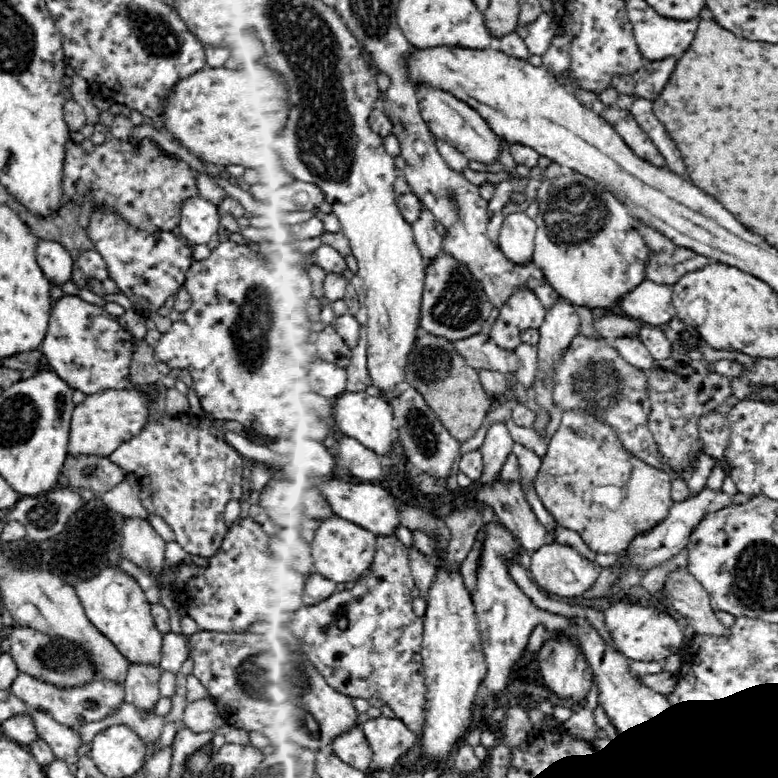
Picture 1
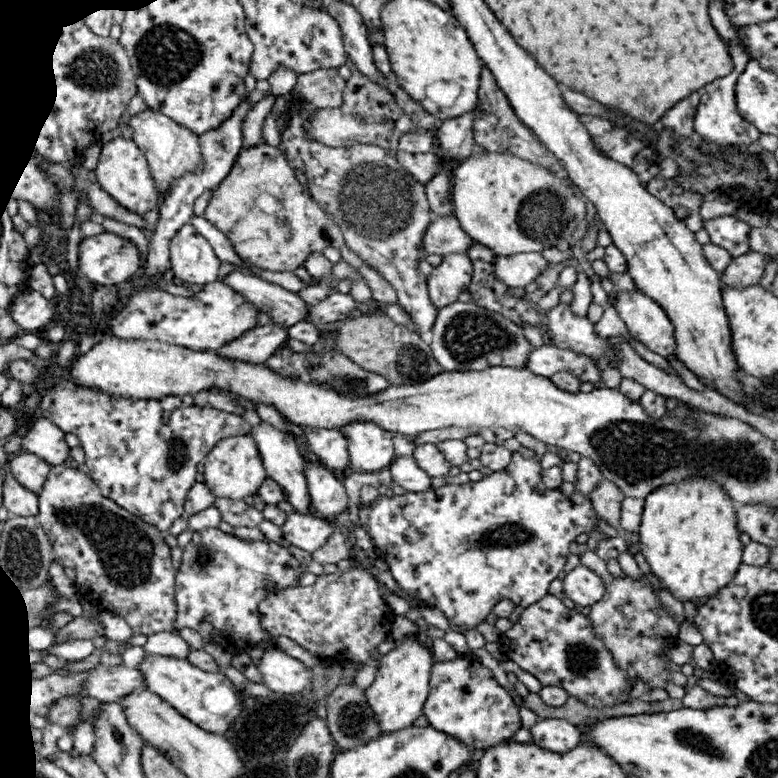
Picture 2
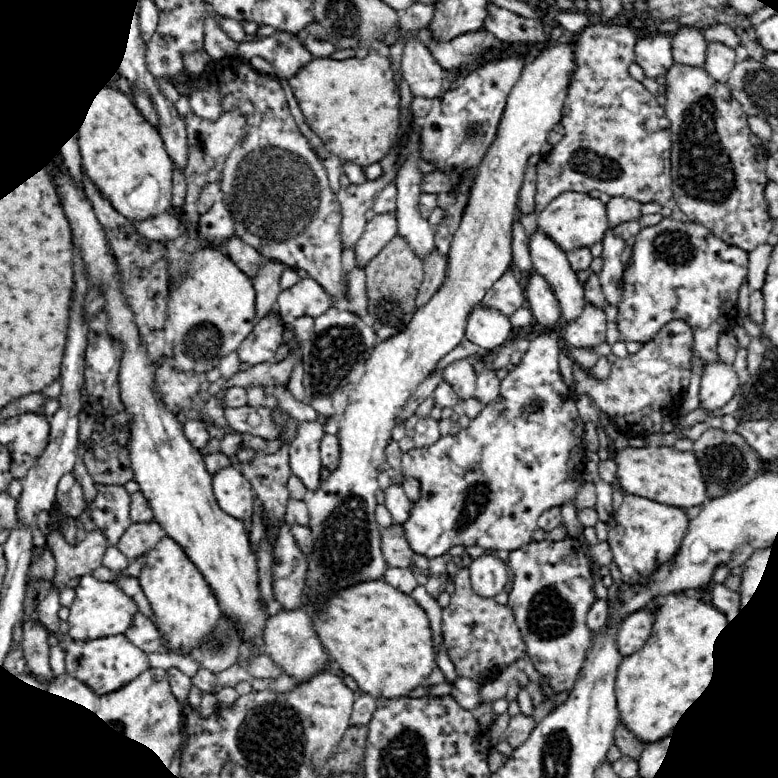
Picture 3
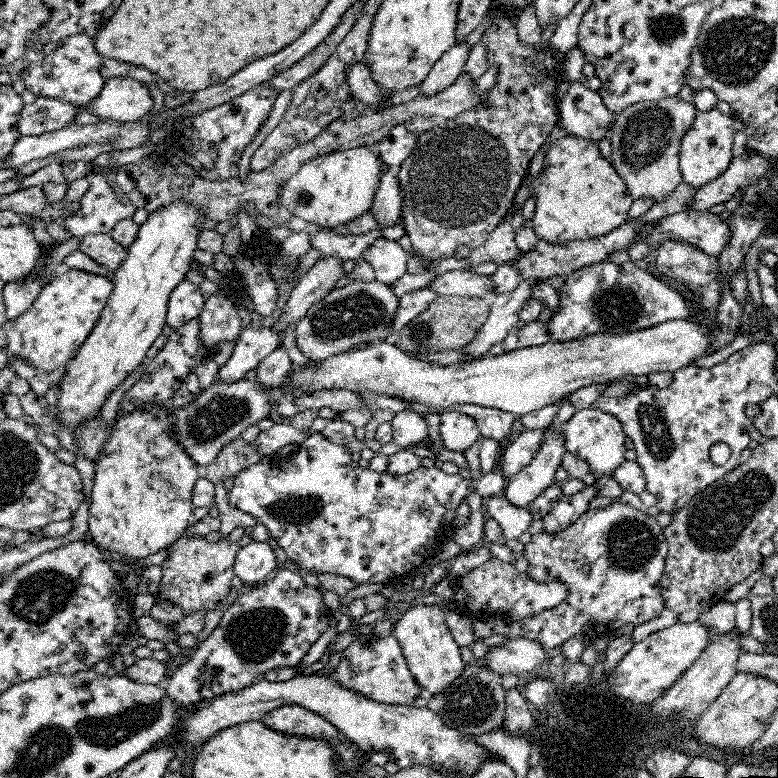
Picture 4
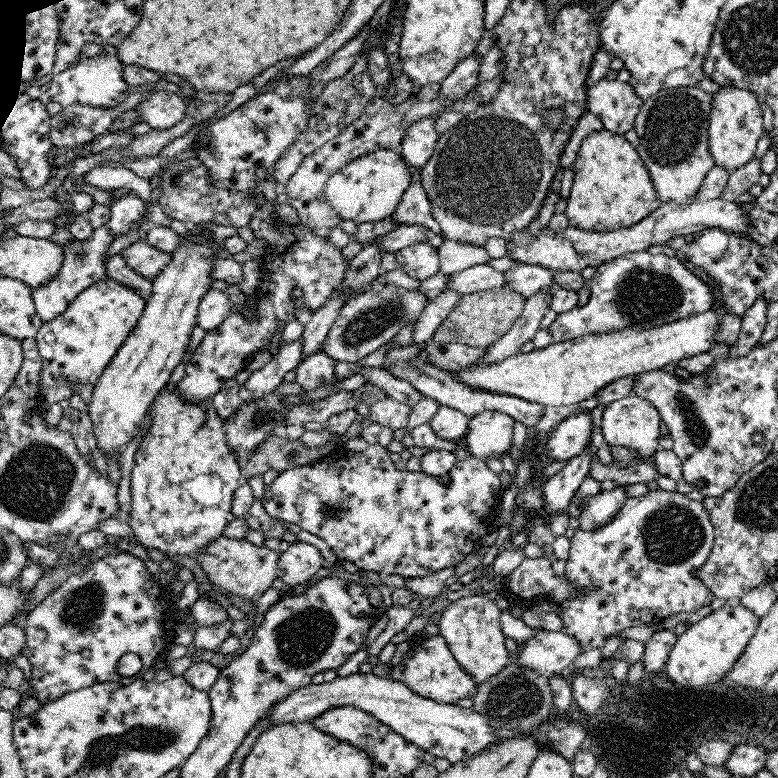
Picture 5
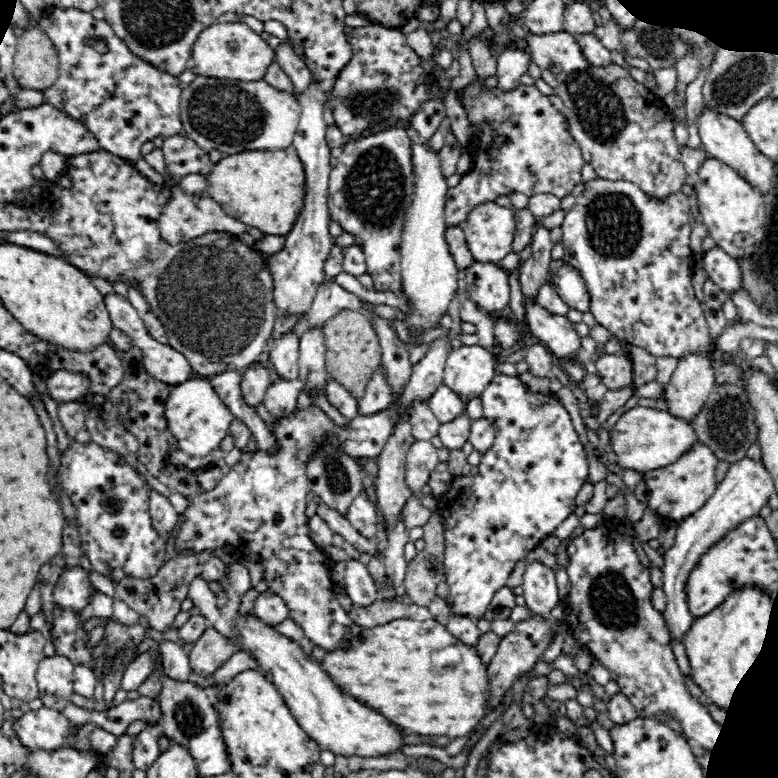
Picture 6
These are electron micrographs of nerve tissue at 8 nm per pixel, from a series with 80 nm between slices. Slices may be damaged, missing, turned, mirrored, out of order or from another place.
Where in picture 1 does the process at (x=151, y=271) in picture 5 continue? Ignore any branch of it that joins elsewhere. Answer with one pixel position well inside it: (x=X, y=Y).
(x=500, y=18)

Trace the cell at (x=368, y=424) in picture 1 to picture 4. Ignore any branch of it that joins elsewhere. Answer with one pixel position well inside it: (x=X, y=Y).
(x=458, y=433)

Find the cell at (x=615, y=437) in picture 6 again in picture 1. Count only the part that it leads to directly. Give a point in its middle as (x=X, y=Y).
(x=104, y=420)

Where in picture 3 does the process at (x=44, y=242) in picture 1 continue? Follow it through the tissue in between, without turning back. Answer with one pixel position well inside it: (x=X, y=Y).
(x=634, y=632)

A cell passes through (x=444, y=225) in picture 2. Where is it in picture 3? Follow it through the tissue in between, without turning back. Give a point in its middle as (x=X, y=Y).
(x=267, y=285)

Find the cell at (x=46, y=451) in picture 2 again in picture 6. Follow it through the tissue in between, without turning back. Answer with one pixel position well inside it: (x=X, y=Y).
(x=513, y=64)

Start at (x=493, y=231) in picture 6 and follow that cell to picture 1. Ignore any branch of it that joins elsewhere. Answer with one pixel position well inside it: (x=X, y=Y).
(x=342, y=551)

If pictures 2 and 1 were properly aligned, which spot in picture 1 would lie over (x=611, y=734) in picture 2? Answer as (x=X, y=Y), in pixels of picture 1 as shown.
(x=50, y=212)

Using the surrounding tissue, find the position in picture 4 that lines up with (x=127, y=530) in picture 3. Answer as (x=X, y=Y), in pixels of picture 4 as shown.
(x=96, y=234)

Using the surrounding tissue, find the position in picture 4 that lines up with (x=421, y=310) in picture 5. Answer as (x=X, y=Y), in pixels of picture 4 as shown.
(x=387, y=312)

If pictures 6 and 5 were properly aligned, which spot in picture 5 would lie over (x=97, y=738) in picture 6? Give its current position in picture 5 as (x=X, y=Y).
(x=37, y=176)

